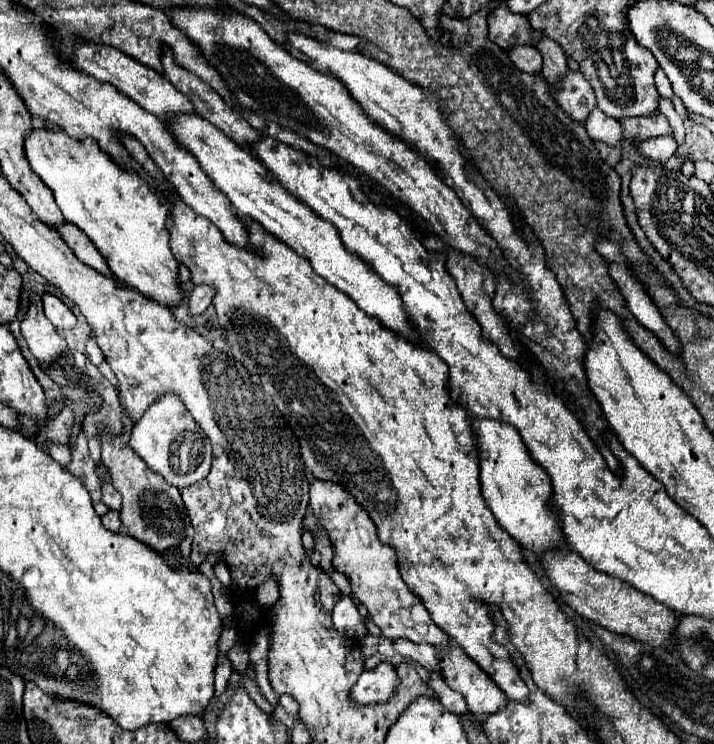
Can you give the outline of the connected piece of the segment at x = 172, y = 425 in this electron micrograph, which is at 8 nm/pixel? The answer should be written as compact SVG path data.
M174 394L162 396L144 412L144 416L134 424L128 444L152 470L162 474L164 480L176 488L196 484L210 472L210 442L196 426L194 418L184 408L180 398L176 398Z

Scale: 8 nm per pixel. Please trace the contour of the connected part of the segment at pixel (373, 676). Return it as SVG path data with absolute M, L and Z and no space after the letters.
M380 662L376 668L360 674L358 682L350 690L350 698L356 704L380 704L388 702L398 686L396 670L390 662Z

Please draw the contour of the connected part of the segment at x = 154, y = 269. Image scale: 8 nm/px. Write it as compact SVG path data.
M46 126L34 128L28 132L28 138L24 140L24 152L30 162L30 168L40 176L40 180L52 190L56 204L60 212L64 214L66 222L76 224L84 234L96 244L100 254L106 258L112 274L136 288L140 294L164 304L174 306L182 300L182 288L178 286L178 262L170 252L170 232L166 228L170 214L168 206L162 204L162 200L152 192L150 184L138 176L136 172L120 166L112 160L106 152L100 150L98 142L94 138L76 140L64 134L64 130L48 130Z

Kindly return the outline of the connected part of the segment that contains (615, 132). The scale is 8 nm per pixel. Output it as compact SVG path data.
M594 108L588 114L584 128L588 130L588 136L592 140L600 140L600 142L608 142L608 146L622 146L624 142L628 142L624 138L624 130L620 130L620 122L616 118L608 118L604 112Z

